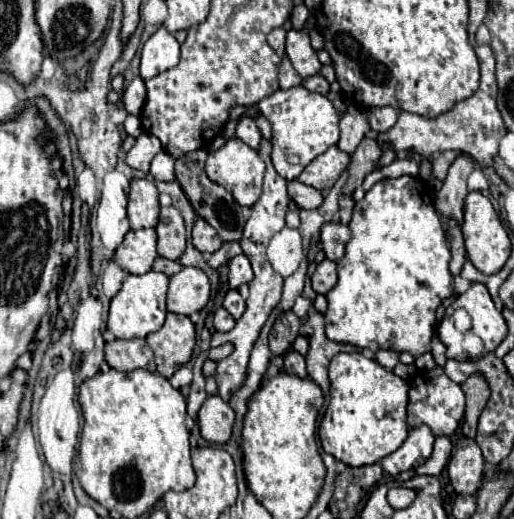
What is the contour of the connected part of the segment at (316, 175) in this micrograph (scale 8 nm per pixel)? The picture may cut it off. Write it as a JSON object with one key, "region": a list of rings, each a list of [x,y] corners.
{"region":[[[332,145],[326,153],[322,153],[320,157],[316,157],[314,161],[310,161],[306,165],[306,169],[300,173],[298,181],[316,187],[320,191],[330,189],[336,179],[342,175],[342,171],[348,167],[350,163],[350,155],[340,151],[336,145]]]}

